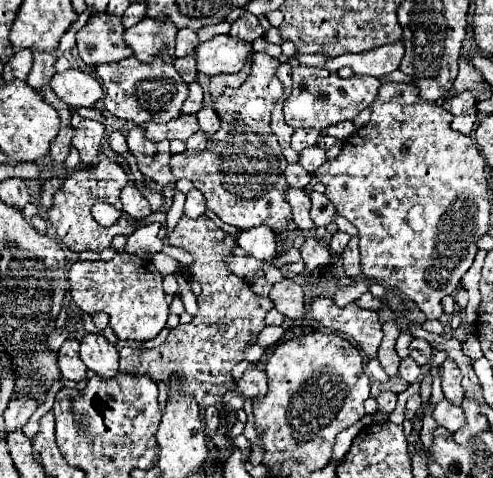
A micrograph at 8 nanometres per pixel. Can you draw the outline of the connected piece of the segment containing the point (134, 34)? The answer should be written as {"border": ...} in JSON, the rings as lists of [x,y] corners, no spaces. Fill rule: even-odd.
{"border":[[[144,18],[124,32],[124,42],[132,48],[140,62],[150,62],[156,54],[166,60],[174,60],[176,32],[178,28],[172,22],[162,22],[160,18]]]}

